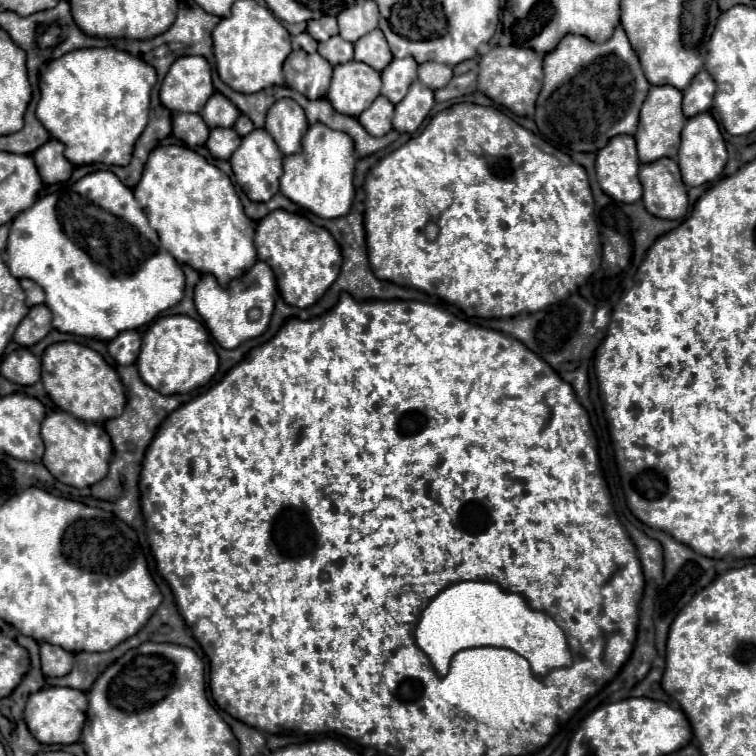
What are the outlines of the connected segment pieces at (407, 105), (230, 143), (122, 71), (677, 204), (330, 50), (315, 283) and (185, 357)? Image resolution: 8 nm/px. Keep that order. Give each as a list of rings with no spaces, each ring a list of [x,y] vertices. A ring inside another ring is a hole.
[[[414,81],[406,97],[395,105],[392,119],[394,129],[402,133],[414,133],[422,125],[432,107],[434,107],[434,93],[420,81]]]
[[[212,129],[210,139],[206,143],[208,151],[216,159],[230,159],[234,149],[238,149],[238,145],[240,145],[240,137],[238,133],[234,133],[234,129]]]
[[[94,47],[94,49],[76,49],[48,63],[46,71],[40,77],[40,101],[36,107],[36,117],[50,131],[50,135],[66,145],[66,159],[72,165],[104,163],[104,165],[128,165],[132,149],[140,133],[148,123],[150,109],[150,91],[156,83],[156,71],[152,65],[142,61],[128,51],[114,47]]]
[[[662,157],[654,163],[640,165],[640,183],[644,187],[644,207],[660,219],[682,219],[688,211],[688,193],[682,183],[678,163]]]
[[[334,35],[330,37],[328,41],[320,43],[318,45],[318,53],[328,59],[330,65],[340,65],[340,63],[348,63],[354,55],[352,51],[352,45],[348,41],[344,41],[340,35]]]
[[[276,209],[258,221],[254,243],[258,249],[258,259],[266,261],[276,273],[278,289],[284,301],[300,309],[314,305],[334,283],[342,267],[342,249],[330,231],[284,209]]]
[[[166,315],[158,317],[144,333],[142,351],[138,355],[140,377],[158,393],[174,395],[188,393],[196,387],[204,387],[218,371],[218,355],[210,341],[204,323],[188,315]]]

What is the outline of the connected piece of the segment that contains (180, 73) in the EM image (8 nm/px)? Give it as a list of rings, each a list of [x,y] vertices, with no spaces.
[[[178,57],[160,89],[160,101],[170,111],[200,113],[214,93],[210,65],[204,57]]]

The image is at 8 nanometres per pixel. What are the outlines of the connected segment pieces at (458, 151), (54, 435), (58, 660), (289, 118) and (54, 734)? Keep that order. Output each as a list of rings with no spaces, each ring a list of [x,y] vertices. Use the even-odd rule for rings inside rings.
[[[456,103],[450,109],[436,113],[428,125],[422,129],[418,137],[412,137],[408,143],[392,151],[384,157],[364,181],[364,225],[366,225],[366,250],[374,275],[384,281],[392,281],[402,287],[414,287],[428,295],[435,295],[441,300],[458,307],[468,318],[479,317],[494,319],[494,317],[514,317],[522,311],[534,313],[548,305],[554,305],[566,299],[572,291],[586,283],[586,279],[600,269],[602,263],[602,245],[599,224],[596,220],[594,197],[590,191],[590,183],[582,165],[570,159],[570,155],[550,145],[542,137],[524,129],[516,121],[512,121],[506,113],[494,107],[482,107],[474,103]],[[434,221],[440,229],[434,241],[426,239],[426,225]]]
[[[52,411],[42,421],[42,439],[46,445],[44,465],[62,483],[72,487],[88,487],[102,481],[108,473],[108,463],[112,455],[112,443],[102,425],[78,421],[66,411]]]
[[[40,643],[40,661],[42,661],[42,673],[46,677],[62,677],[70,673],[72,669],[72,653],[64,651],[62,647]]]
[[[294,99],[276,101],[266,115],[266,131],[274,137],[284,155],[300,151],[302,135],[308,127],[304,109]]]
[[[48,687],[48,689],[40,689],[38,693],[30,695],[26,709],[24,709],[24,721],[30,733],[40,743],[70,745],[80,739],[82,725],[86,721],[86,709],[88,709],[86,693],[72,689],[72,687]]]

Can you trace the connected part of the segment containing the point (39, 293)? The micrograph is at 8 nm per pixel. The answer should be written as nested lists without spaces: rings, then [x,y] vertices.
[[[20,277],[19,281],[22,289],[26,291],[26,304],[28,307],[39,304],[46,305],[46,293],[44,293],[44,289],[38,283],[34,283],[32,279],[26,279],[26,277]]]

